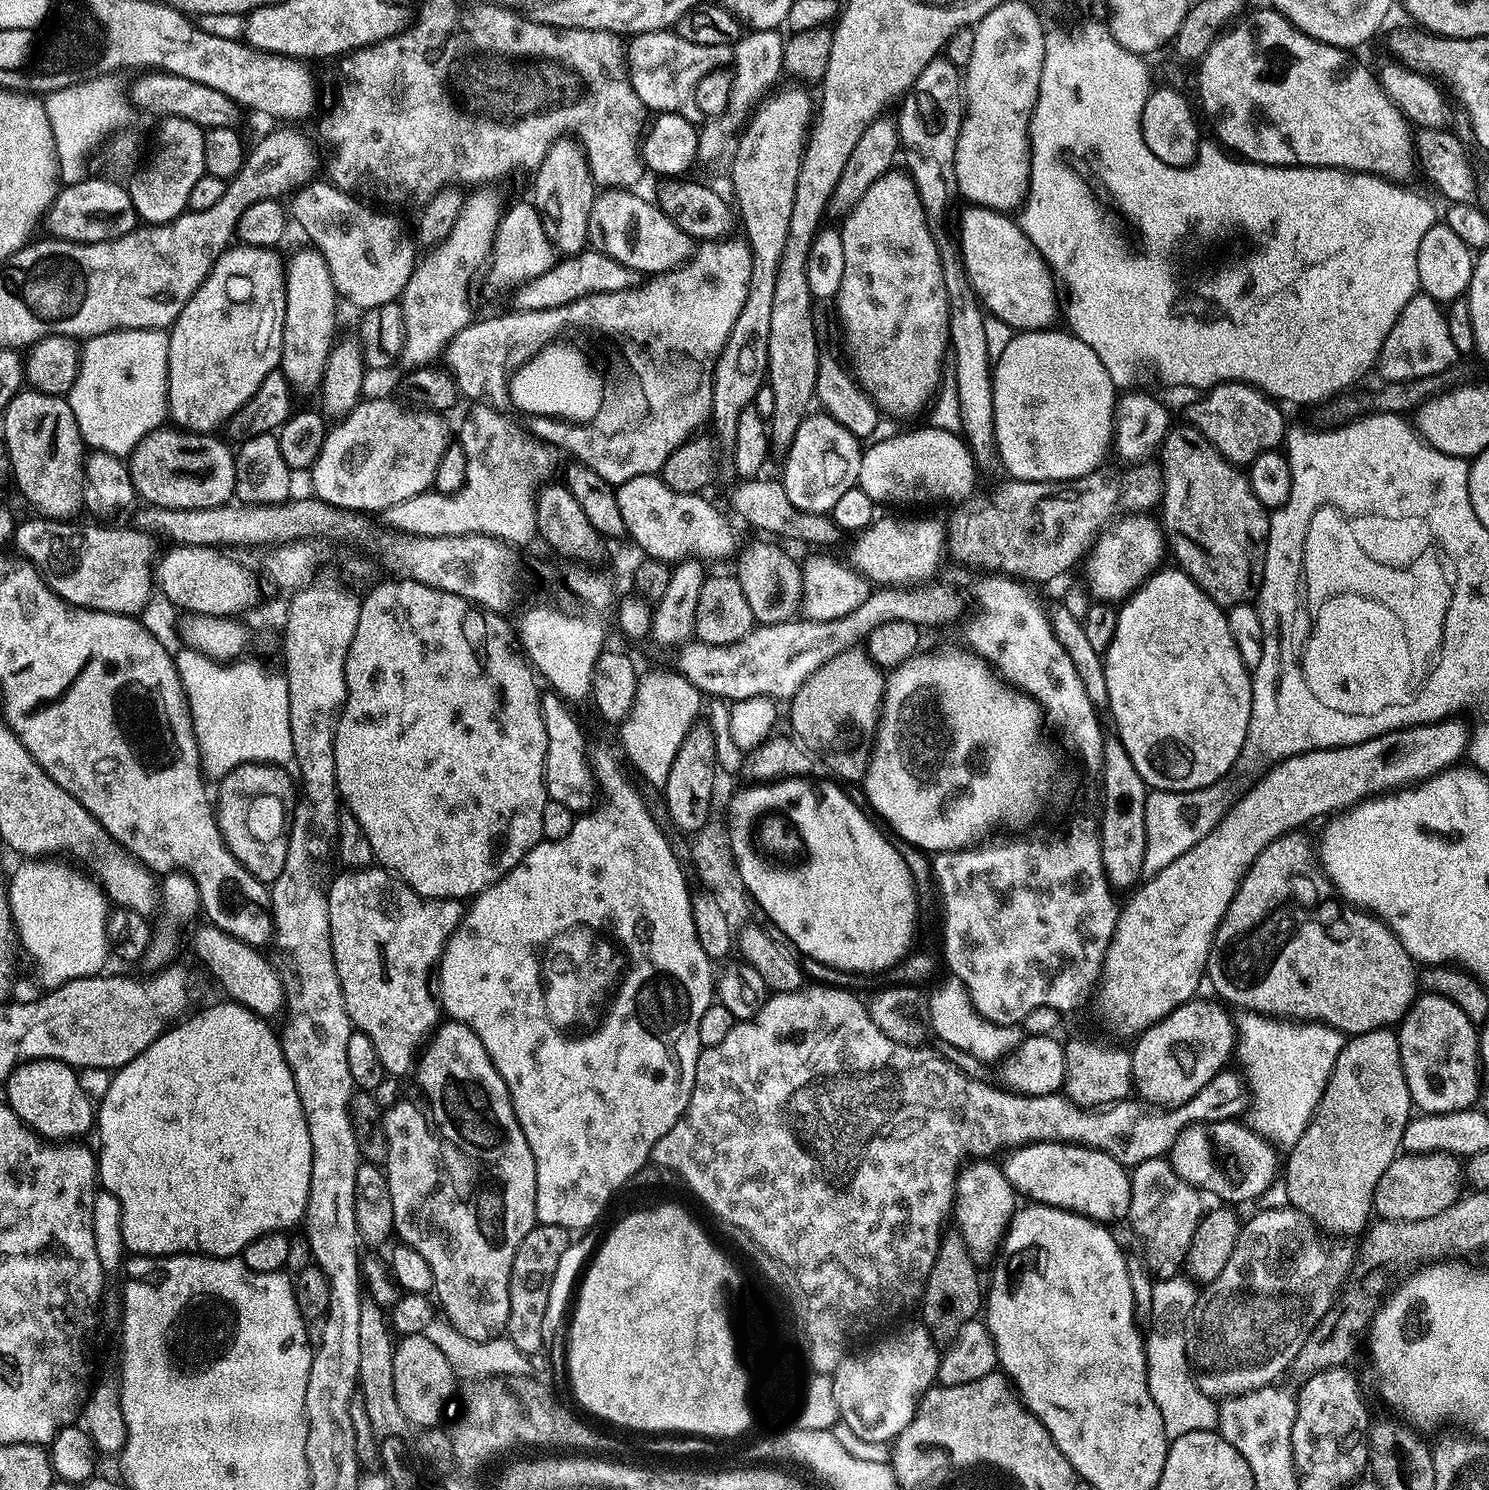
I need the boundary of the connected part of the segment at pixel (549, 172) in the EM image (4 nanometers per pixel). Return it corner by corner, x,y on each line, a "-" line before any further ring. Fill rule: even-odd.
562,138
552,144
544,161
534,170
536,181
532,188
536,191
534,203
540,212
542,226
557,253
572,258
589,243
588,227
591,210
598,195
598,185
592,181
588,169
588,159
584,150
573,139

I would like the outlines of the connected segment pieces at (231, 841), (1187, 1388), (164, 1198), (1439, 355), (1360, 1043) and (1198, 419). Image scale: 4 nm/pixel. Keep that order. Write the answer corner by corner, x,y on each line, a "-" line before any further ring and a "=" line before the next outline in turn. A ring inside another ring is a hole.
243,764
230,774
226,774
219,781
220,797
215,797
214,811
216,821
224,835
226,846
238,858
254,878
265,882
271,882
282,874
282,866
286,863
286,850
288,849
288,834
290,831
290,819
288,815
292,812
292,780
284,773
283,767
275,764
=
1187,1275
1171,1276
1165,1280
1157,1279
1152,1285
1152,1329
1147,1329
1144,1342
1144,1353
1148,1359
1148,1385
1150,1394
1158,1406
1158,1414
1162,1414
1162,1426
1169,1441
1174,1441
1182,1434
1190,1434
1194,1430
1211,1432
1216,1428
1217,1401
1205,1394
1198,1386
1190,1359
1190,1325
1196,1309
1198,1288
=
223,1003
212,1004
201,1012
193,1011
187,1018
164,1031
153,1044
146,1046
146,1050
142,1050
138,1058
115,1069
113,1076
116,1077
109,1082
104,1097
98,1100
98,1180
103,1191
105,1188
116,1199
116,1204
120,1207
120,1236
129,1248
129,1253
137,1256
199,1254
236,1258
243,1253
247,1244
254,1242
254,1238
267,1232
284,1232
303,1221
310,1194
312,1147
306,1114
294,1086
292,1068
284,1057
280,1036
272,1033
272,1028
268,1025
271,1023
265,1017
256,1016
242,1004
=
1417,294
1404,307
1394,322
1386,342
1381,348
1378,369
1385,381
1417,380
1423,376
1439,376
1458,359
1454,341
1450,339
1450,326
1445,309
1428,296
=
1391,1027
1375,1028
1369,1032
1363,1032
1357,1036
1351,1037
1345,1043
1344,1049
1338,1054
1338,1058
1334,1062
1334,1070
1330,1074
1330,1078
1324,1087
1322,1098
1318,1102
1316,1112
1312,1115
1312,1121
1306,1126
1306,1130
1302,1134
1302,1138
1298,1138
1298,1142
1290,1149
1286,1156
1286,1163
1282,1168
1282,1191
1288,1196
1287,1203
1296,1211
1304,1216
1309,1216
1314,1221
1316,1227
1327,1232
1337,1232
1340,1236
1352,1236
1355,1232
1363,1233
1369,1227
1370,1219
1373,1215
1372,1199
1374,1198
1375,1187
1378,1186
1378,1180
1382,1178
1386,1168
1390,1166
1401,1151
1400,1143
1402,1142
1402,1134
1406,1130
1409,1120
1413,1119
1414,1105
1410,1098
1410,1090
1406,1086
1406,1074
1402,1070
1402,1058
1400,1057
1400,1038
1399,1035
=
1230,381
1215,384
1188,408
1187,423
1197,428
1231,464
1247,466
1258,454
1279,449
1286,440
1281,405
1250,383
-
1280,407
1280,408
1279,408

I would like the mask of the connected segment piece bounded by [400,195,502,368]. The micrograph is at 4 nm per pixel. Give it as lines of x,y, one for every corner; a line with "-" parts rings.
469,195
465,199
464,209
458,214
458,222
454,222
451,234
444,239
443,244
427,255
429,257
425,261
423,259
417,263
410,282
400,295
404,316
401,361
406,364
405,367
425,367
437,361
449,341
471,323
468,288
472,275
485,267
492,253
492,242
501,215
502,207
496,197

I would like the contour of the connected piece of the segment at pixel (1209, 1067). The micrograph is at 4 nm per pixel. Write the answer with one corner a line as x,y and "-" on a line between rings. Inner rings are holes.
1193,998
1178,1006
1169,1016
1162,1018
1158,1023
1143,1029
1136,1040
1136,1045
1131,1045
1132,1053
1132,1083
1139,1099
1157,1106
1175,1106
1185,1104
1210,1078
1225,1071
1228,1059
1233,1059
1234,1049
1238,1044
1238,1028
1228,1017
1229,1009
1223,1003
1212,1000

